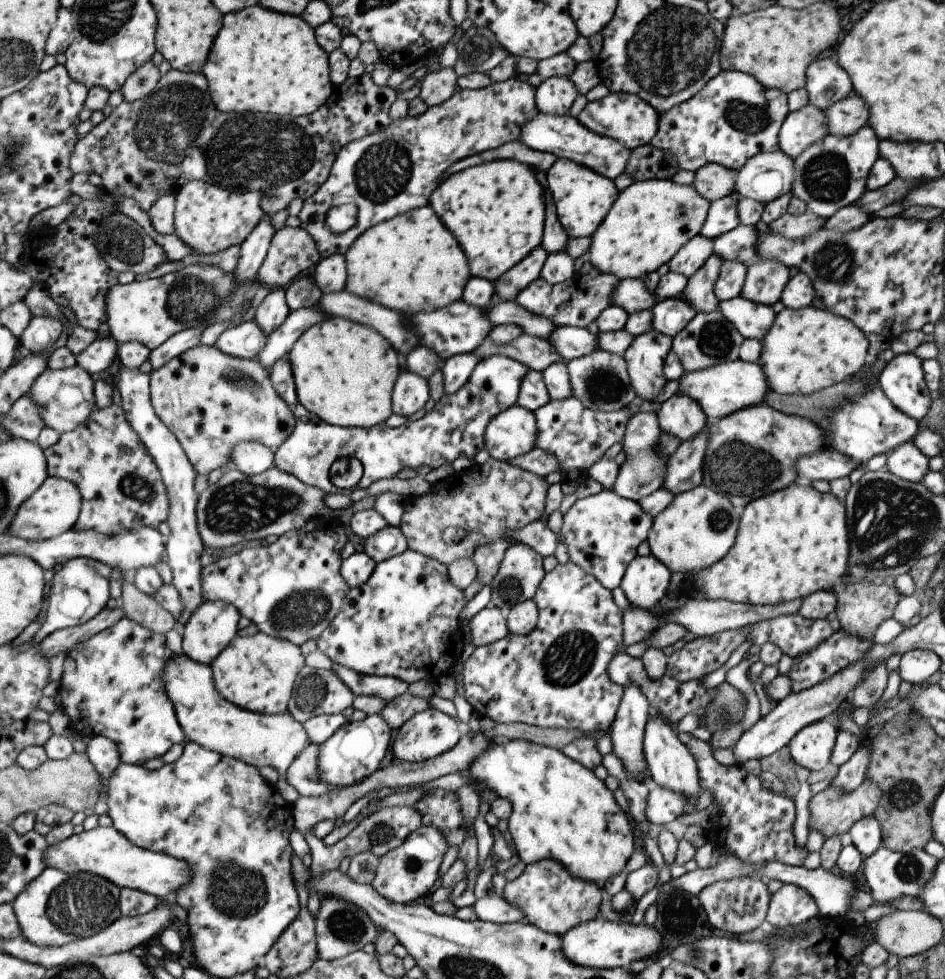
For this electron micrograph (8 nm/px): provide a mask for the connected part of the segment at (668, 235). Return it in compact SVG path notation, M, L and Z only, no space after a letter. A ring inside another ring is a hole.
M647 179L633 181L611 204L607 215L598 228L591 234L590 244L586 253L587 260L601 274L611 274L617 280L644 280L650 272L667 263L693 236L700 235L709 203L693 190L693 186L675 184L670 179Z

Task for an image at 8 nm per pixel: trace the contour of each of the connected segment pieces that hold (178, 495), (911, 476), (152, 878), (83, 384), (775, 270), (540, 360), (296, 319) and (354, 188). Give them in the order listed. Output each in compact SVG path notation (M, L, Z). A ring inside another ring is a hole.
M121 368L118 370L117 381L113 386L120 392L119 398L121 399L121 409L123 410L124 417L127 424L131 429L159 472L161 482L165 486L165 494L167 494L167 517L165 521L169 526L169 534L165 538L165 552L164 560L171 570L171 585L177 594L179 600L183 604L181 614L177 616L175 629L181 632L181 629L187 624L187 620L193 614L193 610L199 608L202 604L203 598L201 597L201 584L199 583L199 576L201 576L201 553L204 545L199 539L199 534L196 526L195 512L197 494L194 490L194 479L196 473L193 471L191 464L187 461L179 442L172 436L165 426L159 421L155 415L153 408L150 404L149 393L149 375L143 374L137 368Z
M912 442L899 444L886 457L885 470L899 479L920 483L928 472L927 461L928 458L923 456Z
M98 825L93 830L73 834L70 838L49 846L46 850L46 860L46 866L57 868L61 872L65 872L65 874L69 874L69 872L87 872L88 874L93 874L110 881L118 889L131 888L139 890L140 892L155 896L157 899L173 897L173 892L179 890L179 886L185 886L189 882L189 878L191 878L191 868L187 866L185 860L177 860L175 856L169 856L169 854L151 852L151 850L144 850L134 846L119 834L115 828L109 826L103 827Z
M76 365L63 369L48 367L33 380L27 394L37 406L41 406L39 418L41 418L41 422L45 424L45 427L61 434L71 432L79 424L83 424L93 413L93 410L96 410L95 404L93 404L92 385L91 376L84 372L83 368Z
M756 259L746 268L739 297L771 307L790 280L788 273L789 268L777 260Z
M524 333L506 344L493 344L493 340L489 340L489 336L485 336L479 347L476 347L471 354L477 360L489 356L505 356L523 364L525 368L535 371L541 371L553 362L563 362L545 339L528 336Z
M319 308L290 311L285 321L266 337L265 345L255 356L255 362L259 362L269 374L275 360L288 360L289 350L307 328L327 318Z
M515 76L495 83L491 81L485 88L461 89L444 102L427 107L423 114L419 114L415 118L403 116L401 120L390 120L387 128L381 128L363 138L347 142L337 152L323 184L315 190L314 194L303 200L303 206L297 214L299 227L311 236L320 257L333 254L344 256L355 238L358 238L371 226L375 226L383 220L389 220L393 216L401 216L411 210L427 206L431 192L441 182L442 174L445 174L445 170L451 164L463 158L498 148L507 142L519 140L521 126L538 112L534 102L534 93L535 89L531 84L521 82ZM337 196L349 196L353 200L352 204L355 204L355 208L357 208L355 224L341 234L333 234L325 226L325 212L332 208L331 202Z

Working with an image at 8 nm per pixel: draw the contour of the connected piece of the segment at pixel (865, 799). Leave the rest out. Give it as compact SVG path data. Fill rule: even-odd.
M863 780L859 787L851 792L841 792L839 788L827 786L819 793L812 795L807 802L807 810L809 810L809 820L807 820L808 830L815 830L819 836L823 836L823 840L831 836L839 836L849 832L849 828L863 816L872 815L873 810L879 802L879 788L875 786L875 782Z

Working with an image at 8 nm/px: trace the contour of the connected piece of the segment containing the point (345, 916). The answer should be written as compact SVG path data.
M335 898L320 900L319 910L314 918L314 932L317 957L327 962L361 951L365 944L374 944L379 934L379 930L371 924L371 920L355 904L347 904L343 900L335 900Z

